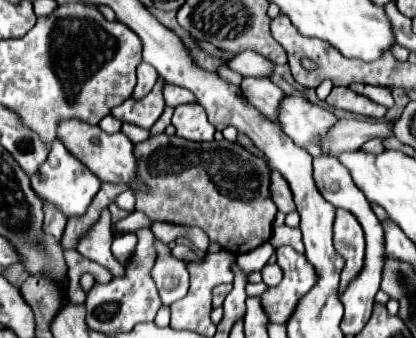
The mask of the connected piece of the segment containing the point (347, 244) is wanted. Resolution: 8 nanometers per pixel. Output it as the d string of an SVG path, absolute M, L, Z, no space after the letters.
M346 209L336 211L336 237L334 247L340 249L340 255L346 259L344 265L344 283L346 285L360 273L364 263L364 231L356 217L348 213Z

